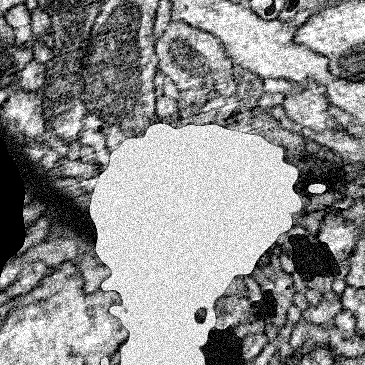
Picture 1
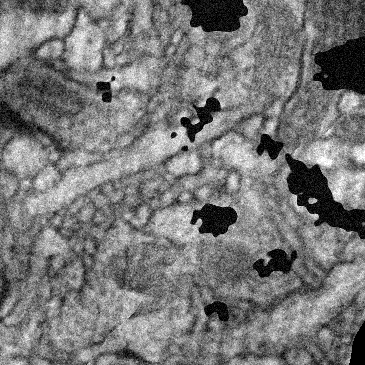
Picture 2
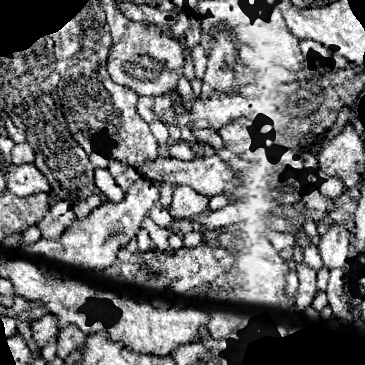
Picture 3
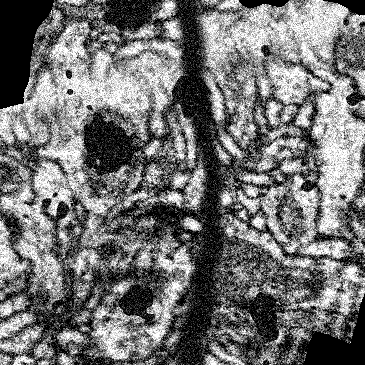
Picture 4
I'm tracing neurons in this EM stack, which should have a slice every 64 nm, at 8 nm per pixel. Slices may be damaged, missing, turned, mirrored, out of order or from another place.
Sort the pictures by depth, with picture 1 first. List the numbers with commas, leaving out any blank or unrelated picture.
1, 4, 3, 2

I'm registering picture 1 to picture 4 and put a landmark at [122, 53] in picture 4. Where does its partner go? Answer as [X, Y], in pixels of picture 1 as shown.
[272, 348]

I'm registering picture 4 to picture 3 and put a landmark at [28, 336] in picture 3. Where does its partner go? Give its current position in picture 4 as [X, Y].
[9, 342]

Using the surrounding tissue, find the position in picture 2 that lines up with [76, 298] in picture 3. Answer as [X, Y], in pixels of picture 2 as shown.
[291, 312]

